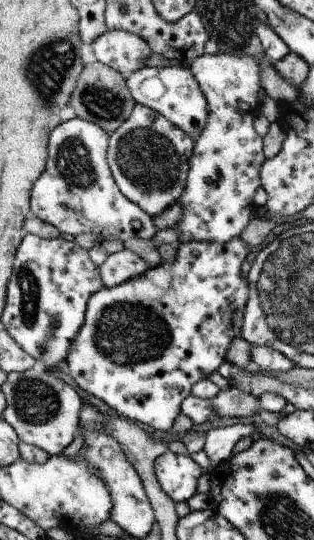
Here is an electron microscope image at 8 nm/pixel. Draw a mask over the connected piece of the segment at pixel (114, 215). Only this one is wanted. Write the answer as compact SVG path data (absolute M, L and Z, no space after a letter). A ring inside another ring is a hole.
M75 117L62 122L58 132L54 132L54 140L50 140L50 164L46 164L46 176L34 184L34 200L30 200L32 214L40 220L53 224L62 234L97 234L101 240L118 238L122 242L129 238L152 240L157 232L154 218L140 206L134 204L119 188L114 180L107 161L109 133L100 125Z

